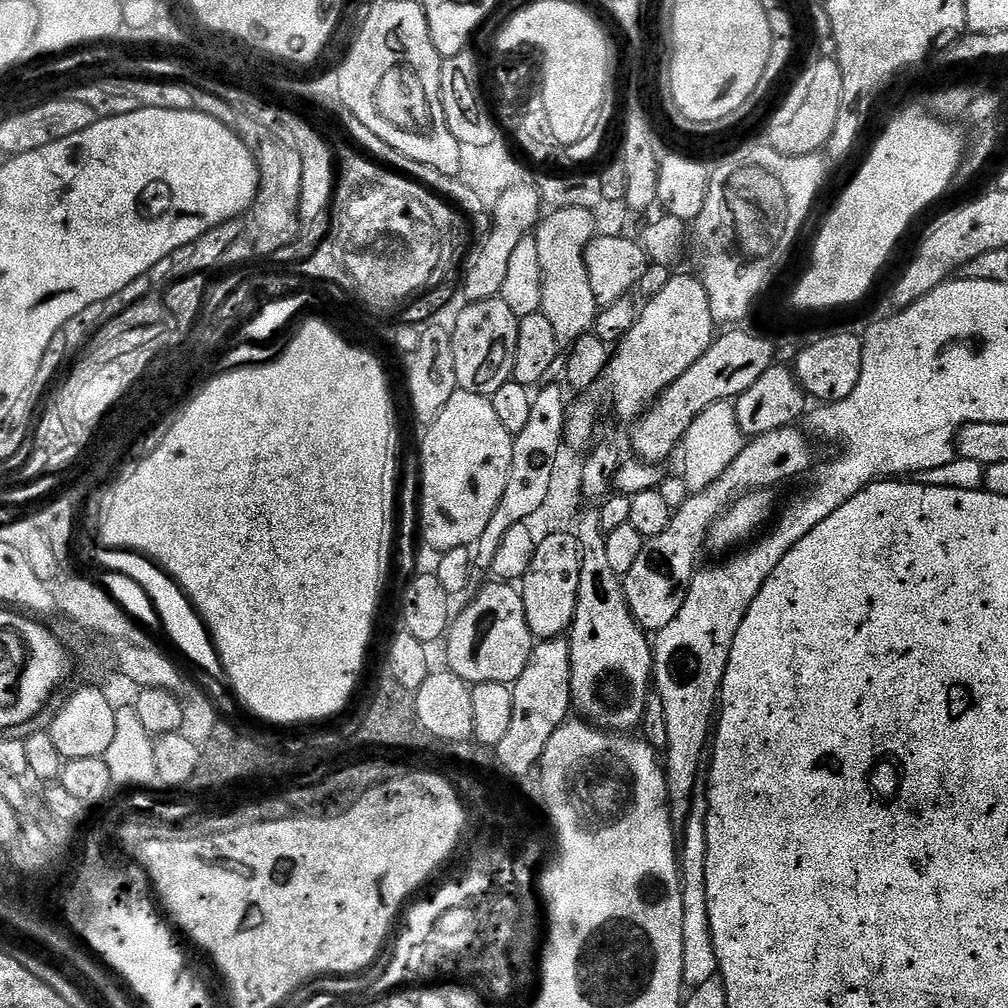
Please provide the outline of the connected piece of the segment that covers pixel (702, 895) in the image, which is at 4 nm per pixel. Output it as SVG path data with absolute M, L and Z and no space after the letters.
M705 749L698 762L691 808L684 821L680 842L681 884L683 886L683 980L687 989L697 988L717 977L719 964L710 930L709 904L706 902L706 818L709 816L709 772L712 751Z

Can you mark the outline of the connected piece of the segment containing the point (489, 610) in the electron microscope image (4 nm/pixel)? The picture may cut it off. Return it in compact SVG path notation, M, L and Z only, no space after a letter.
M491 582L464 609L455 613L446 637L447 671L458 674L468 685L502 682L512 686L526 669L534 637L526 622L521 589L512 582Z

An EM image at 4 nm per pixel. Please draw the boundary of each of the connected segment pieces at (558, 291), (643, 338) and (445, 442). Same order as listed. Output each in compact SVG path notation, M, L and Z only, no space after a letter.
M557 208L549 211L534 229L538 262L541 264L539 311L550 318L554 334L558 334L561 345L564 346L571 345L593 327L598 311L596 295L590 286L584 261L586 246L595 235L595 218L593 209L590 208Z
M673 274L658 294L647 297L645 304L632 329L615 345L602 377L602 384L612 395L613 410L628 422L639 420L666 388L706 353L714 339L710 302L695 275Z
M457 390L446 402L438 418L427 425L424 441L420 444L418 460L425 464L427 487L425 489L425 532L434 550L445 553L455 548L472 548L482 538L498 502L502 502L502 490L506 490L506 478L510 478L512 442L514 437L502 426L491 399L478 394Z

